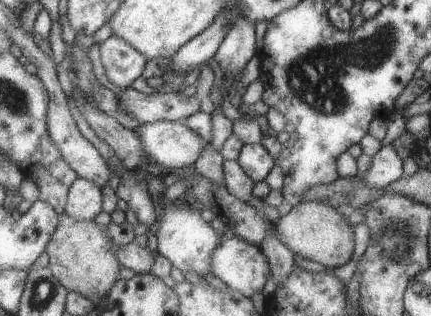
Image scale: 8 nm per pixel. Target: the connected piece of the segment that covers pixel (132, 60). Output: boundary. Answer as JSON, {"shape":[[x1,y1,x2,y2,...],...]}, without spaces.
{"shape":[[117,34,100,44,101,63,107,79,119,86,130,87,131,83,141,77,149,59,143,55,129,40]]}

